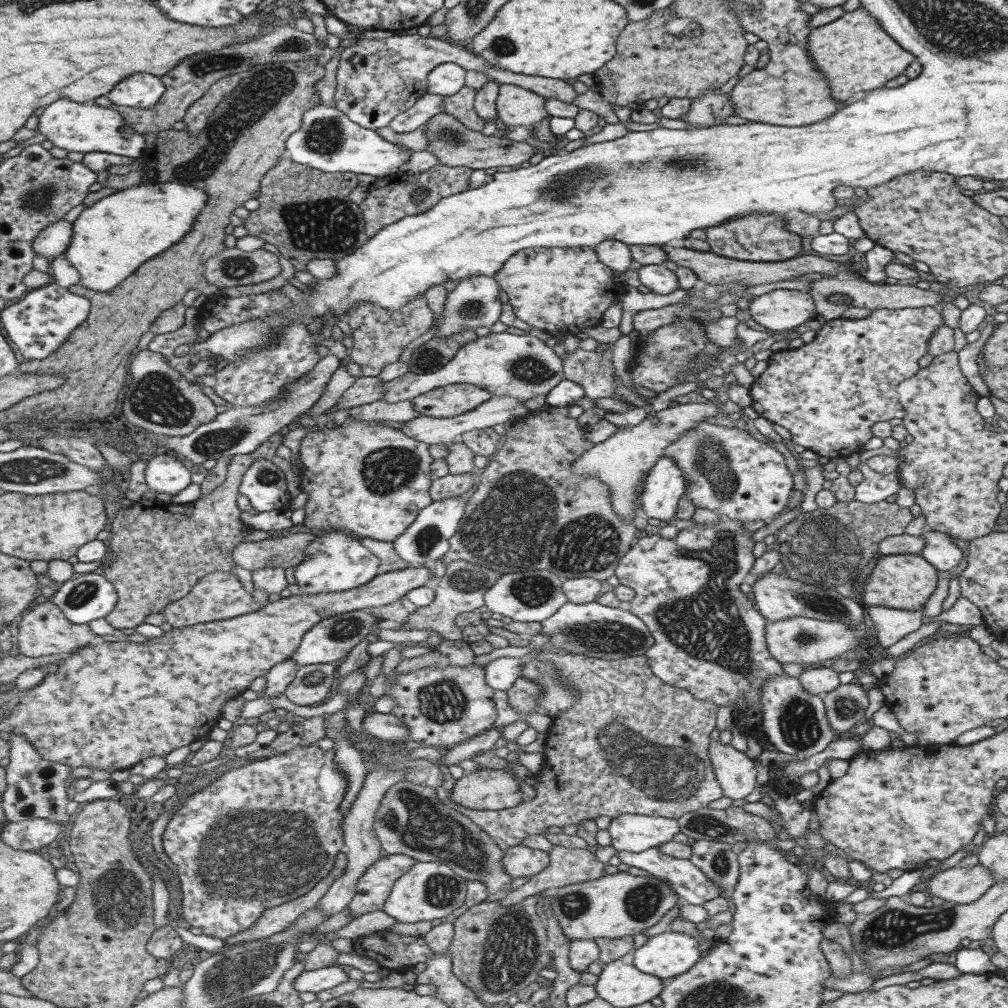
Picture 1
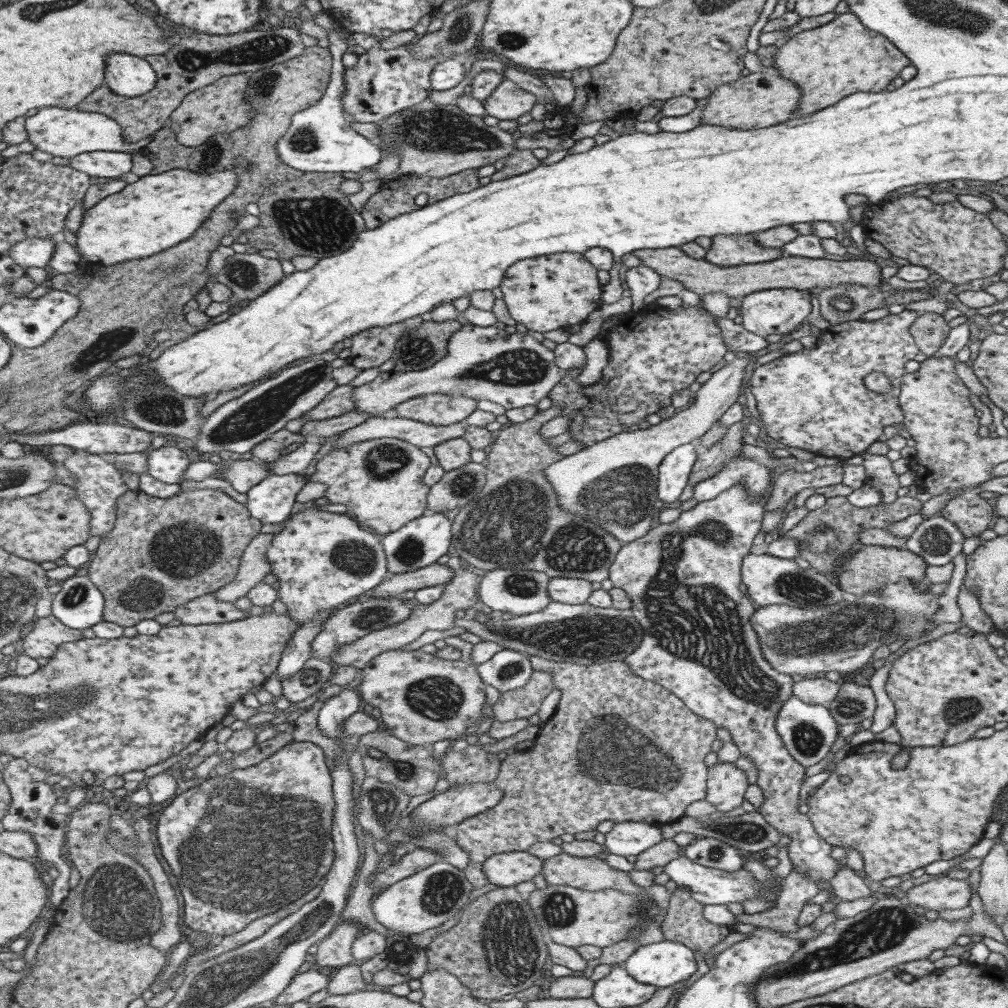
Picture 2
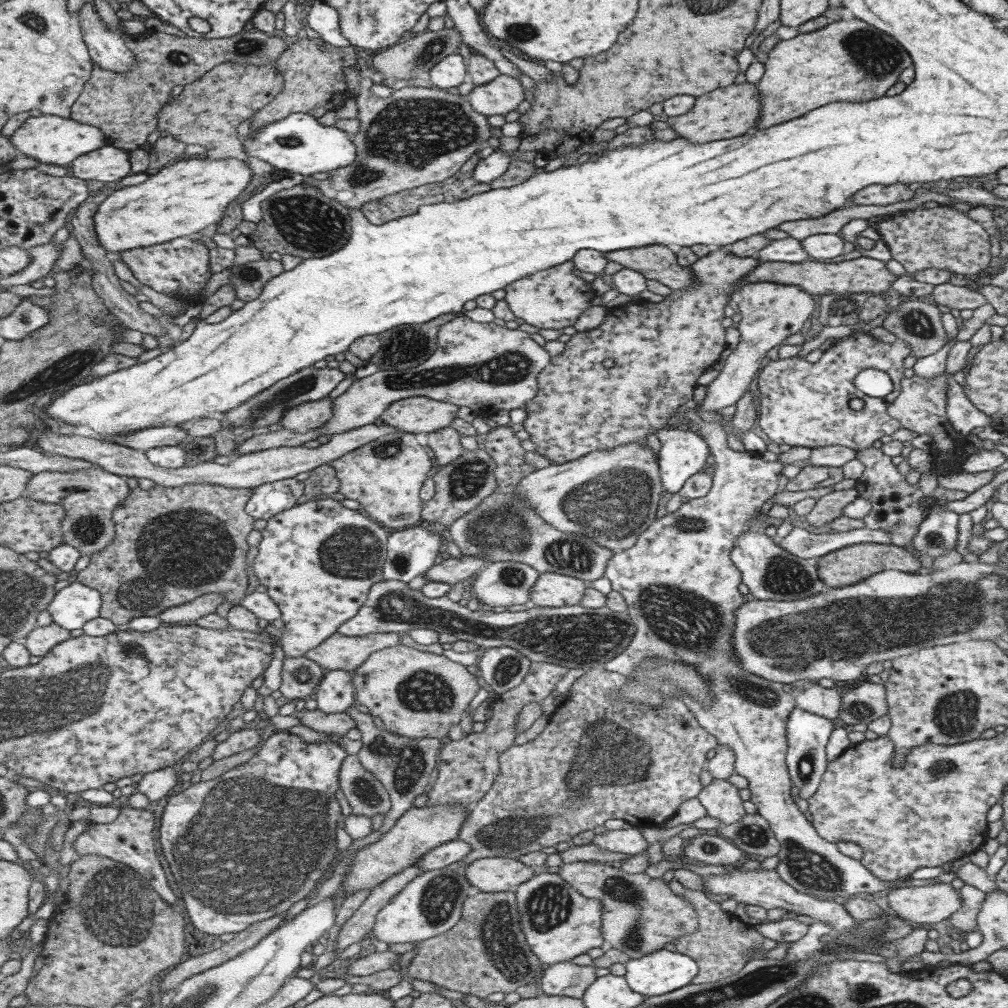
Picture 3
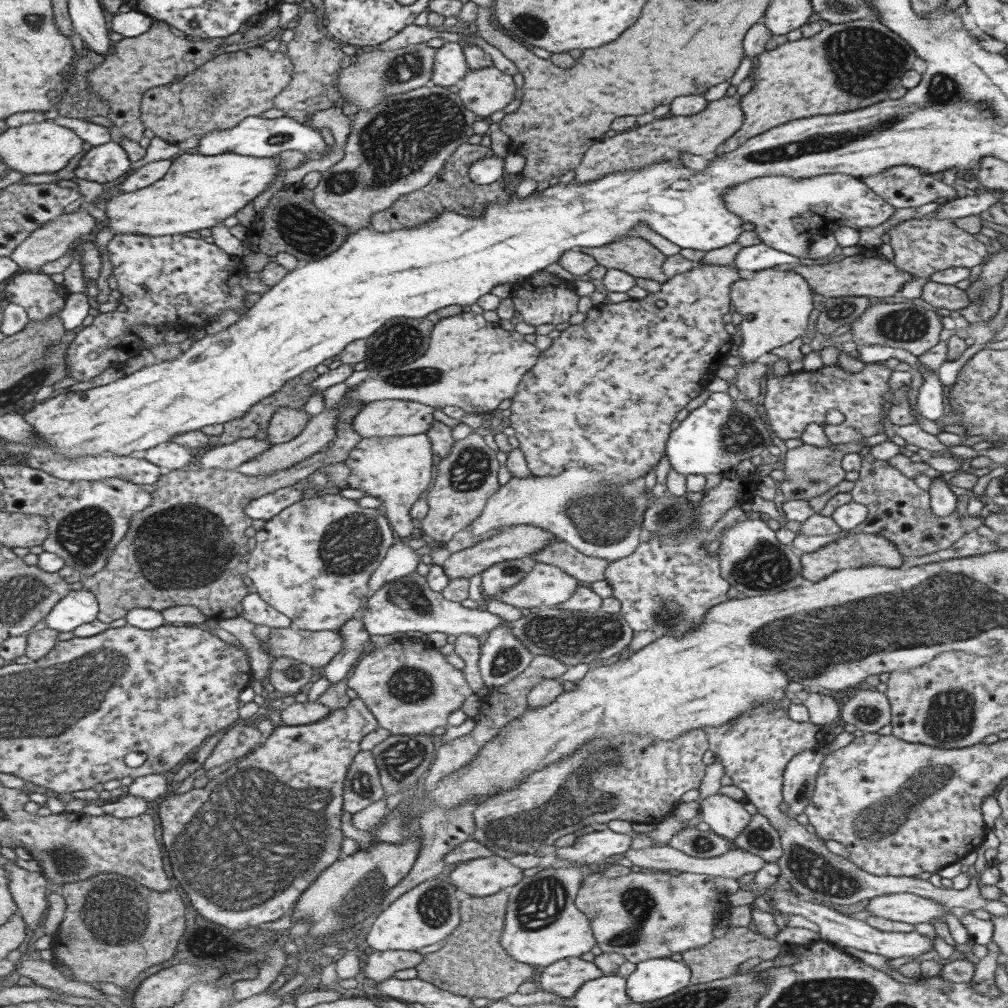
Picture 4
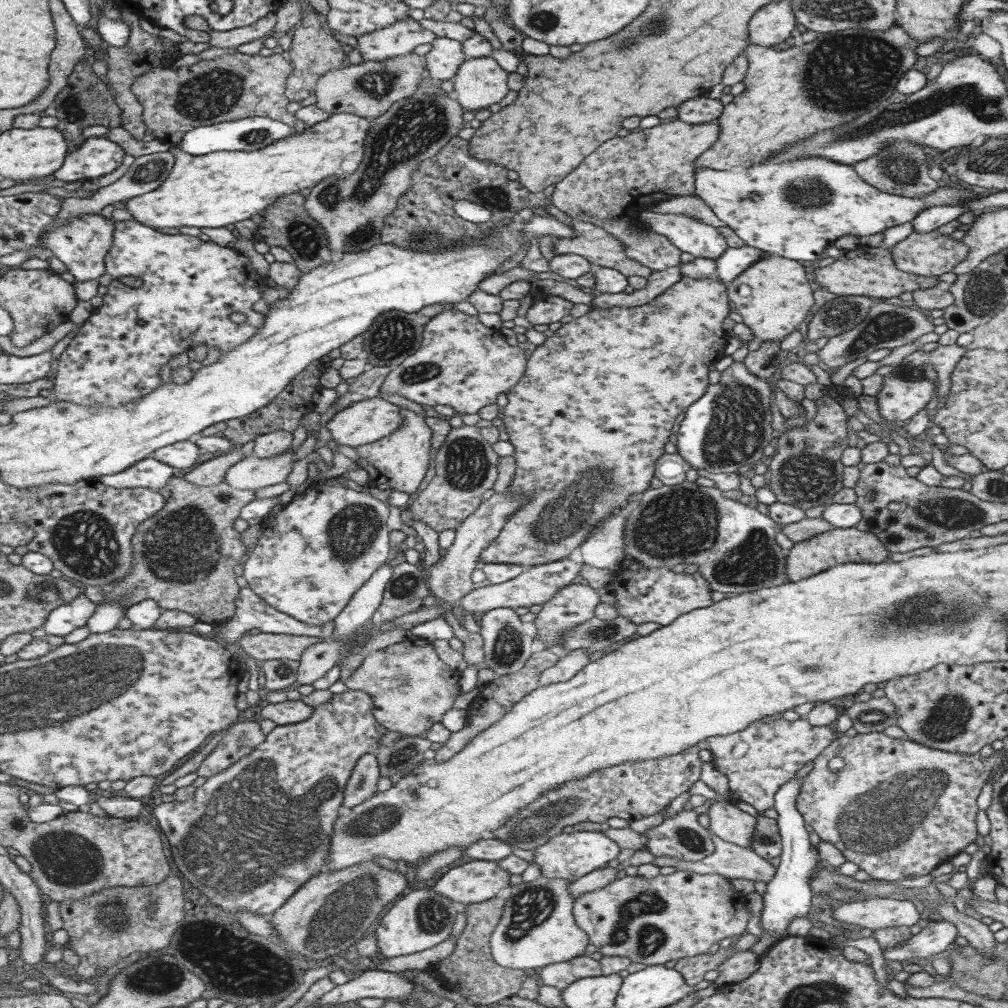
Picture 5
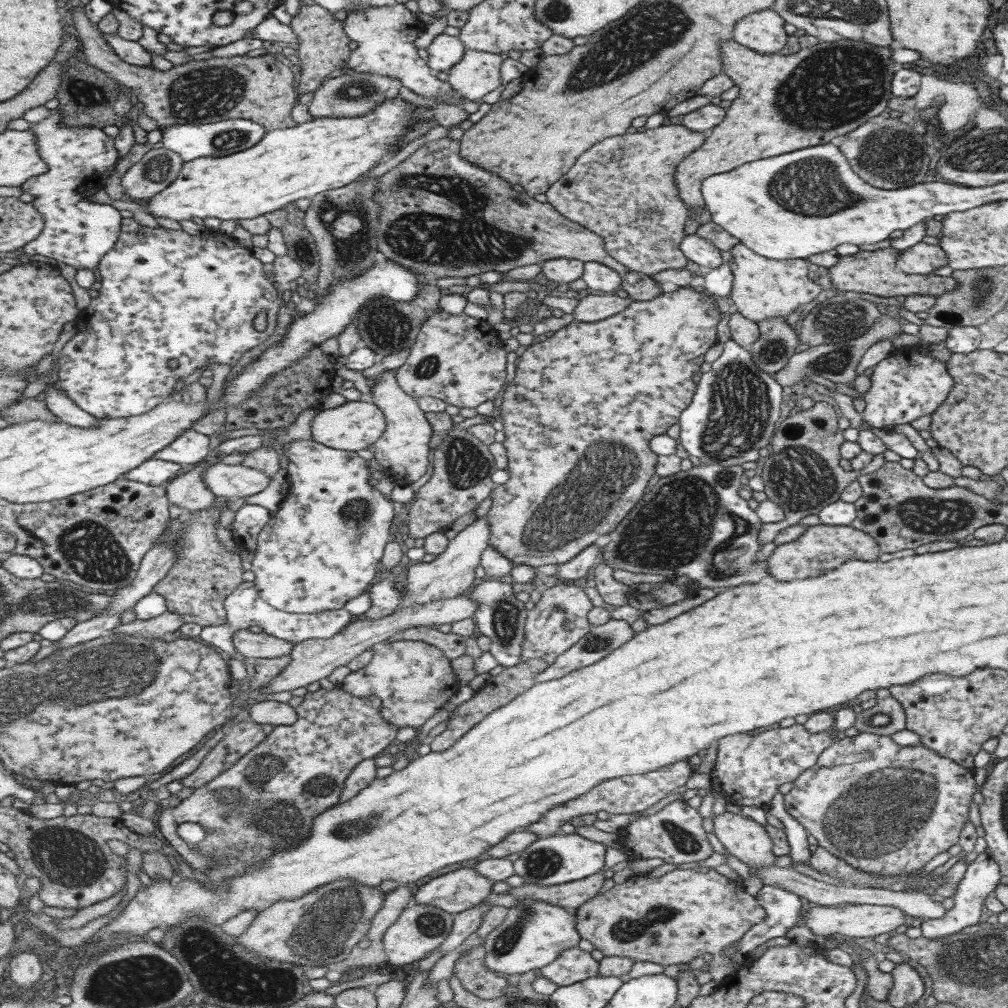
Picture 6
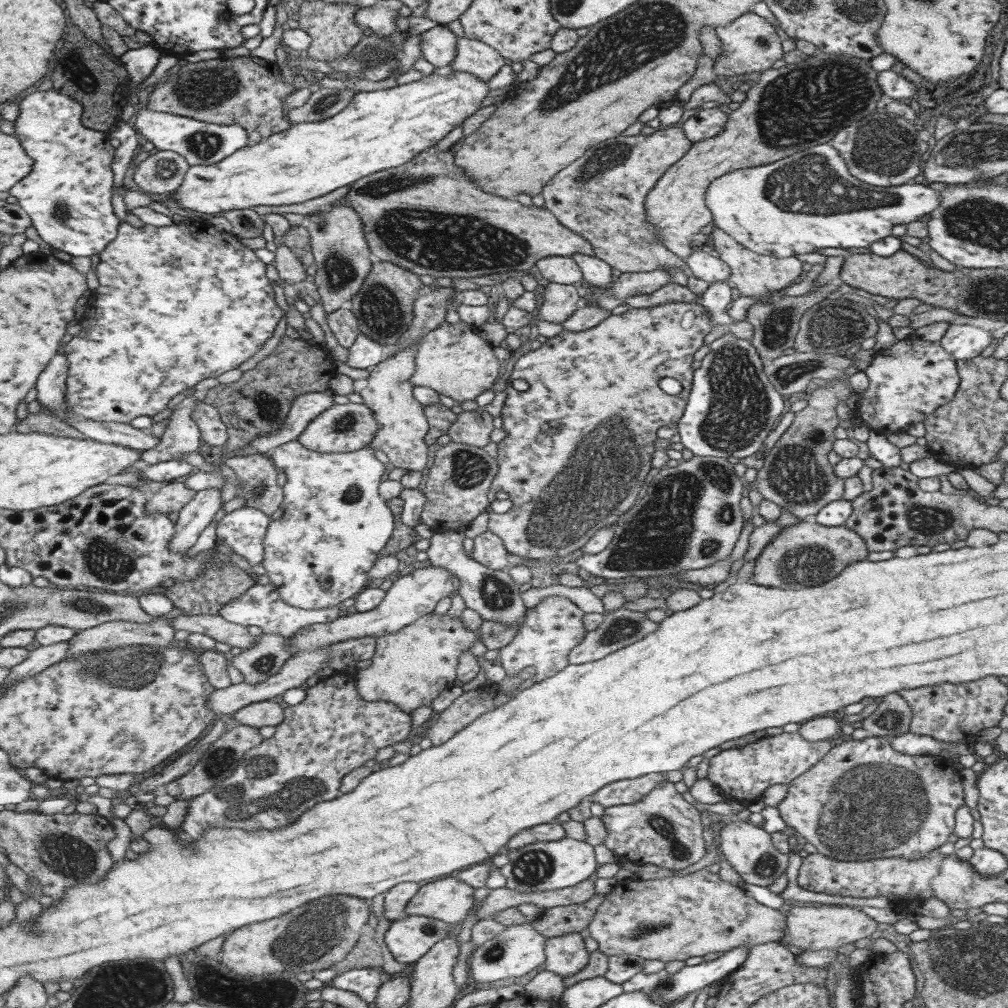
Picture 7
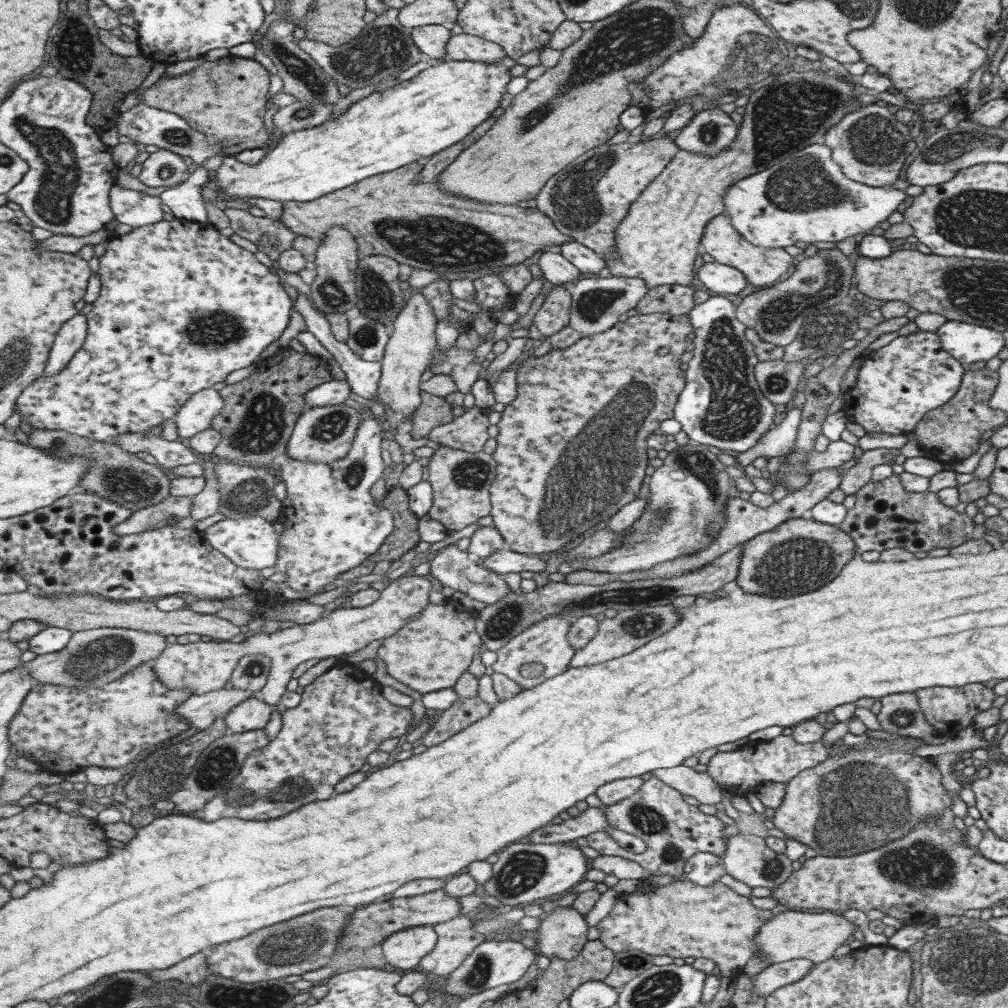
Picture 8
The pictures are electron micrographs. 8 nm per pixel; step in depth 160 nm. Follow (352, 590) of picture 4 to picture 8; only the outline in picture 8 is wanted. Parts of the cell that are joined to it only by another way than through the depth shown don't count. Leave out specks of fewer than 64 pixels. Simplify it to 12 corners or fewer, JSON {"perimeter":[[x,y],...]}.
{"perimeter":[[362,411],[346,458],[285,455],[274,568],[321,594],[393,528],[369,488],[383,435]]}

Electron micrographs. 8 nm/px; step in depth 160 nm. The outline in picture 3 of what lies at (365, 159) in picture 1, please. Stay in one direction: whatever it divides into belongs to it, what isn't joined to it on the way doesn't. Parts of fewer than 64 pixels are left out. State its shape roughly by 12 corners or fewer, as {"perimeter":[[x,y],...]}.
{"perimeter":[[293,113],[246,136],[248,155],[306,178],[356,162],[347,132]]}

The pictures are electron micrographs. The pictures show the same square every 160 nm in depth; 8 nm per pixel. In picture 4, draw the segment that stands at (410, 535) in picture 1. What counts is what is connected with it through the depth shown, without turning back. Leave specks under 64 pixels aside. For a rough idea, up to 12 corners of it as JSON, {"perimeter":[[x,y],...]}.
{"perimeter":[[399,538],[367,584],[369,595],[415,571],[420,556]]}

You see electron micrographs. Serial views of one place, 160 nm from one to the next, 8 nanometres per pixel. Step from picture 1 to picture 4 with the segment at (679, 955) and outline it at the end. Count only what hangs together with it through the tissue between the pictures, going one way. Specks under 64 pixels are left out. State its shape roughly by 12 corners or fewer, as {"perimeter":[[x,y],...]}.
{"perimeter":[[669,957],[644,960],[625,977],[633,1003],[663,999],[690,984]]}

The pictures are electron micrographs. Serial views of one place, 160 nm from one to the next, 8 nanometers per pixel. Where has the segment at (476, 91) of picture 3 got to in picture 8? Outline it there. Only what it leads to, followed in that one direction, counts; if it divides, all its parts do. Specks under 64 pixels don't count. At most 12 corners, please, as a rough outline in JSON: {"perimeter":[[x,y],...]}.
{"perimeter":[[464,33],[451,35],[451,61],[496,63],[505,56],[497,44]]}

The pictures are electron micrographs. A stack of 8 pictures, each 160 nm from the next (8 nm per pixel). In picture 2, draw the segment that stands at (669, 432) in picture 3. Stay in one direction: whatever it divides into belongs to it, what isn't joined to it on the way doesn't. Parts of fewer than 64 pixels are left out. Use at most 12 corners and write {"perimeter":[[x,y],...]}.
{"perimeter":[[685,444],[659,464],[656,498],[674,503],[686,487],[696,450]]}

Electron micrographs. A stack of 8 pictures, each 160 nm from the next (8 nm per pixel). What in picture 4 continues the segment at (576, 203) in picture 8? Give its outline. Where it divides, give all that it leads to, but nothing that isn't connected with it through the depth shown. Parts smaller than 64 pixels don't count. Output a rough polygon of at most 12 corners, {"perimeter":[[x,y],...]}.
{"perimeter":[[738,95],[594,141],[575,183],[704,156],[741,126]]}

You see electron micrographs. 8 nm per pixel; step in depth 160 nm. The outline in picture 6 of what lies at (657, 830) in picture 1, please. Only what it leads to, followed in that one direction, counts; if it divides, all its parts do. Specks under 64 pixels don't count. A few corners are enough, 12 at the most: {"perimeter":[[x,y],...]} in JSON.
{"perimeter":[[575,832],[538,838],[513,873],[527,885],[604,869],[605,847]]}

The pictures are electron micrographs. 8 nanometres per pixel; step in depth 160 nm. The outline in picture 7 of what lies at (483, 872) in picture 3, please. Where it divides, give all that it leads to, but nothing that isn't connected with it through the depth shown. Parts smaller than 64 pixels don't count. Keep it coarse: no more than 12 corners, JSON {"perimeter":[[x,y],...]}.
{"perimeter":[[455,877],[420,886],[403,908],[451,926],[474,905]]}

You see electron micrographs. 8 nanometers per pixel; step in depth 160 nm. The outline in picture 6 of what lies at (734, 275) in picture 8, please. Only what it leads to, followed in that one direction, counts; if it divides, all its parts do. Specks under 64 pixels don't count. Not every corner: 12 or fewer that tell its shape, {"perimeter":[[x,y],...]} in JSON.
{"perimeter":[[684,235],[679,248],[704,271],[722,263],[720,250],[709,241]]}

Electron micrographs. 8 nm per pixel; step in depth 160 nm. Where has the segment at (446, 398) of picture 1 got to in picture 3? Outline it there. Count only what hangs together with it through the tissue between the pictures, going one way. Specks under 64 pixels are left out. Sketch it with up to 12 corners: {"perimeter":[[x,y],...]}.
{"perimeter":[[424,397],[401,399],[372,424],[422,437],[449,427],[458,408]]}

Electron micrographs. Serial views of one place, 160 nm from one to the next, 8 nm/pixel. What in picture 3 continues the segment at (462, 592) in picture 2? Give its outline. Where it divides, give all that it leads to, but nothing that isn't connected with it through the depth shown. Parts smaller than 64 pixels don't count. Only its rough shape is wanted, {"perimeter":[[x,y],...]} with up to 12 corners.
{"perimeter":[[337,631],[306,652],[327,671],[354,672],[399,633]]}

